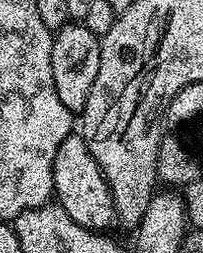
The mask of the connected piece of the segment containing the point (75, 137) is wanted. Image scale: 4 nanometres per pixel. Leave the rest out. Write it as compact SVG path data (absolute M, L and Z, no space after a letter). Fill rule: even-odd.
M79 133L68 134L58 148L58 156L54 156L54 198L59 206L66 208L70 220L82 224L87 230L104 232L108 225L116 222L108 182L102 176L102 168L98 168L98 160L90 156L90 148Z

